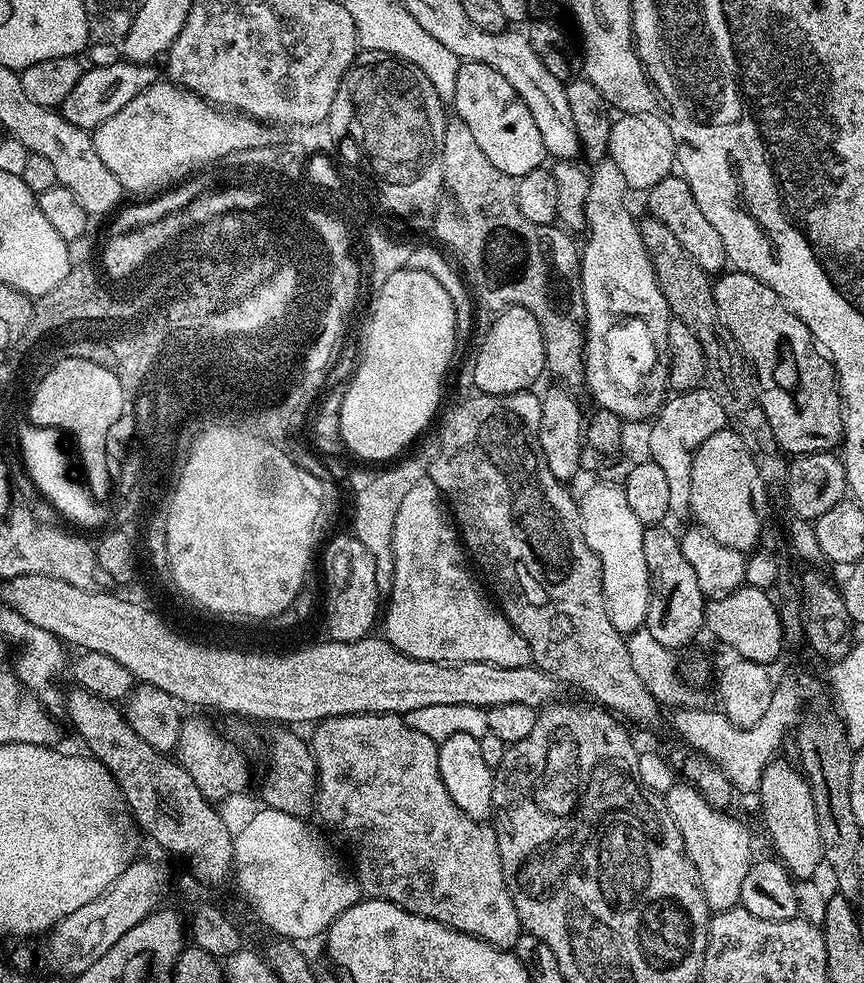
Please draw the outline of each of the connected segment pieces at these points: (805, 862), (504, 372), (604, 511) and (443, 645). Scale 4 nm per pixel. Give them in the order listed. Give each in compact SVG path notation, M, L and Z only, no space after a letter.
M783 758L771 760L762 774L758 797L764 828L772 839L773 850L777 852L773 853L792 877L801 881L817 875L815 872L822 868L824 851L822 838L818 838L818 814L814 814L812 791L803 771L792 764L787 764Z
M522 306L505 308L497 311L495 316L496 321L489 326L472 364L475 391L485 396L505 396L531 389L532 383L546 372L544 335L538 326L538 318Z
M593 482L588 493L579 497L580 521L582 534L586 534L586 546L598 554L598 562L602 566L602 590L606 598L606 614L610 614L610 622L614 622L614 630L621 634L629 634L644 627L646 610L650 606L650 574L646 566L646 553L642 550L642 538L645 525L626 506L626 494L619 484L601 484Z
M425 478L422 482L417 482L406 493L402 506L398 506L398 518L394 518L392 549L392 590L387 597L386 611L382 616L382 636L389 644L393 644L398 651L410 658L439 664L486 662L507 668L526 668L532 664L532 651L526 638L522 638L522 634L514 630L504 613L490 599L489 593L484 593L479 582L472 577L473 569L470 567L462 537L450 519L442 494L433 480Z

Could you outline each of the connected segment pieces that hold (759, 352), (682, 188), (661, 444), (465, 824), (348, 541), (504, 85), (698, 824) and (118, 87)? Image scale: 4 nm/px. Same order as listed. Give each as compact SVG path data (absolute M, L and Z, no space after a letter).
M728 270L717 275L712 293L722 322L730 330L736 340L736 347L750 365L760 405L781 449L793 457L835 449L844 438L844 410L833 365L814 347L808 327L792 313L778 294L774 294L774 290L770 290L770 286L745 272Z
M670 174L662 178L662 182L647 189L646 196L648 196L647 211L654 218L658 218L662 226L667 226L674 233L674 238L678 238L679 244L690 253L690 258L694 258L694 262L698 262L698 266L702 266L702 270L710 274L720 274L729 267L726 246L722 243L718 230L714 230L712 223L706 219L706 214L702 214L698 202L694 202L694 194L683 176Z
M701 386L689 392L677 392L669 395L661 404L659 412L651 421L652 429L648 432L647 455L658 466L668 480L670 493L670 513L675 516L688 516L690 506L690 466L692 454L710 438L710 434L718 434L727 425L728 419L714 394L707 387Z
M377 712L358 716L332 716L329 720L319 721L312 730L310 747L312 749L312 757L316 763L314 812L315 815L320 815L320 820L325 825L320 824L328 832L329 830L332 831L332 834L330 833L331 839L336 842L340 840L341 846L352 855L352 863L350 864L354 869L356 880L360 884L361 893L373 900L385 900L391 904L396 904L400 908L405 908L414 914L430 918L434 922L442 922L447 928L453 928L459 932L476 936L479 940L490 942L496 948L515 949L522 935L520 915L518 910L514 910L512 895L506 886L506 878L502 874L502 862L500 861L496 829L491 823L475 820L466 814L462 814L462 810L458 810L458 806L454 806L454 798L450 798L450 794L446 790L438 770L438 754L440 750L437 741L426 738L426 734L418 734L418 730L414 730L404 721L403 715L390 712Z
M355 534L347 535L348 536L334 537L333 540L329 542L328 549L324 552L324 592L322 588L322 608L324 604L324 620L328 623L327 635L331 637L331 639L352 644L355 640L361 640L363 636L369 635L369 633L375 629L372 628L375 624L377 627L378 617L382 612L382 594L378 590L376 567L374 566L374 558L370 554L370 550L366 550L366 546L362 546L362 542Z
M461 63L454 107L459 120L470 126L470 134L474 134L482 154L486 154L486 158L490 158L502 174L519 178L545 163L546 153L542 146L542 134L538 134L538 125L534 118L530 118L530 110L517 97L514 86L510 86L510 82L506 82L496 68Z
M677 782L674 786L670 786L668 792L663 793L662 799L664 807L668 809L670 818L674 818L674 826L678 826L678 830L682 834L684 853L688 855L694 870L698 874L700 889L706 898L709 909L713 913L718 913L737 907L742 894L742 882L746 879L746 874L750 871L754 859L752 836L748 833L747 826L740 820L734 820L732 817L726 816L728 814L725 811L706 802L706 798L701 795L699 788L694 784Z
M119 58L113 64L104 64L101 68L81 71L78 82L74 82L74 90L66 94L66 98L59 106L59 112L66 118L66 122L74 122L74 126L95 130L106 122L106 118L114 118L126 102L138 98L142 90L157 83L155 67L152 64L134 64L127 58Z

